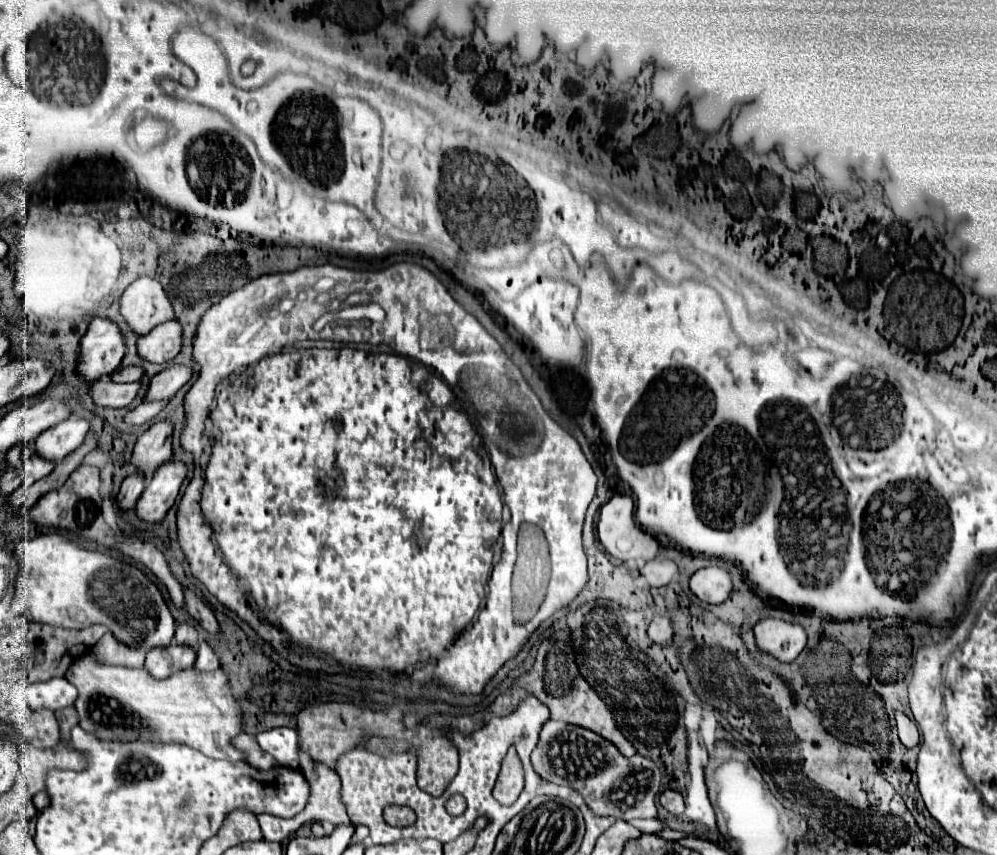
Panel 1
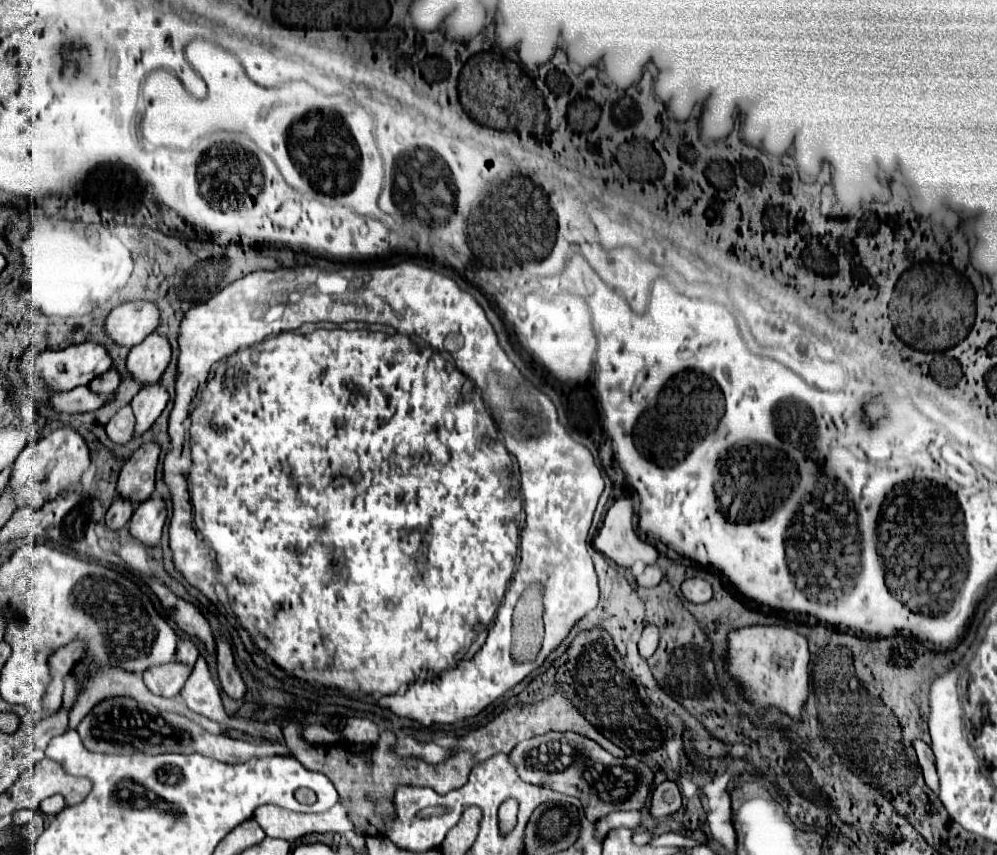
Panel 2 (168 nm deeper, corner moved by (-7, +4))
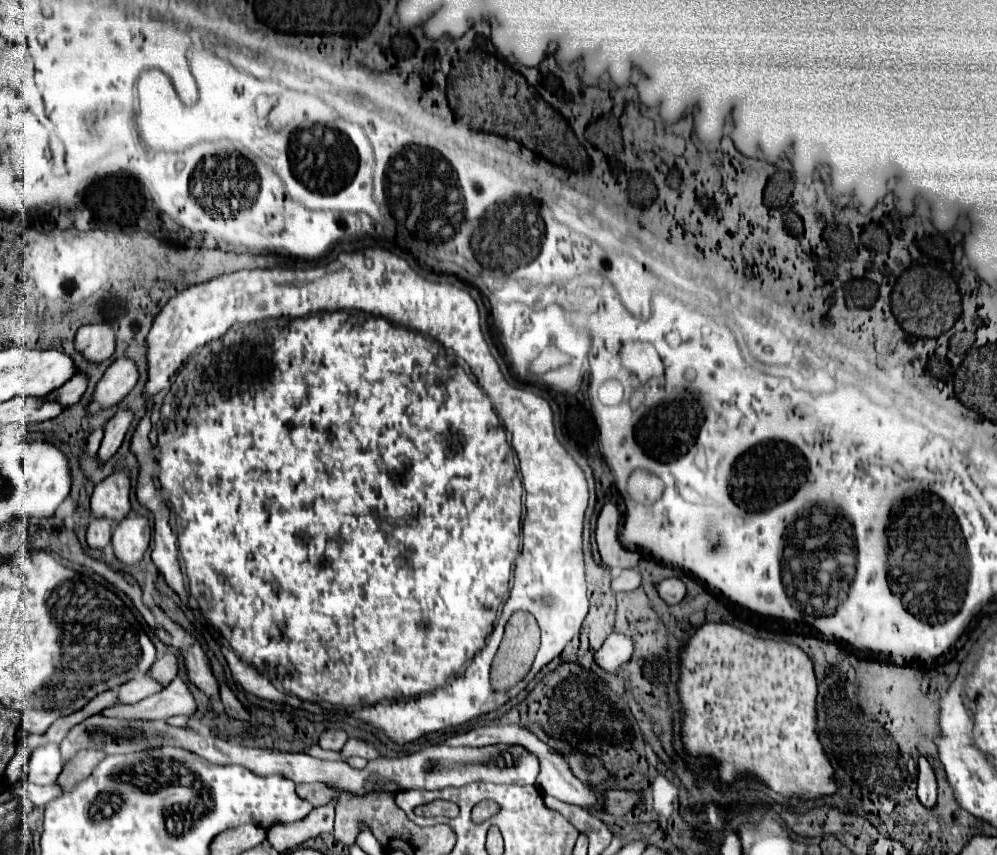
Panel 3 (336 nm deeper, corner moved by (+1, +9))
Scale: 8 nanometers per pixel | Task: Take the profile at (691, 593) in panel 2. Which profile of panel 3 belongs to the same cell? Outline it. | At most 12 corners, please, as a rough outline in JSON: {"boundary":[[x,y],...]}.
{"boundary":[[677,578],[657,584],[665,604],[673,606],[683,600],[685,584]]}

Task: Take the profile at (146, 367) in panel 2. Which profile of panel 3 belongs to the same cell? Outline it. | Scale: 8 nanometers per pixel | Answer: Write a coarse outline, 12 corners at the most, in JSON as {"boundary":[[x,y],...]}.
{"boundary":[[127,358],[115,360],[97,382],[87,410],[119,404],[139,378]]}

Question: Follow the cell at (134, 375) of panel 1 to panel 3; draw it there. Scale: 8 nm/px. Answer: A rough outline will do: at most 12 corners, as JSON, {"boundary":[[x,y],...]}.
{"boundary":[[75,374],[47,400],[73,406],[81,400],[87,378]]}

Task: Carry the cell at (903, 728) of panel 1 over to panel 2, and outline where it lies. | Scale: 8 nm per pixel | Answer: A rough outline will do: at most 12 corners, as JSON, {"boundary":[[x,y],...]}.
{"boundary":[[921,741],[913,747],[923,769],[925,783],[931,791],[937,791],[939,779],[935,771],[933,751]]}

